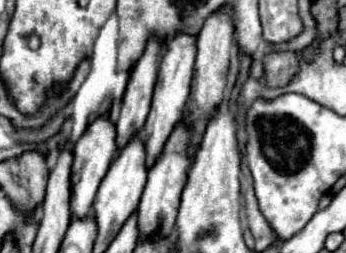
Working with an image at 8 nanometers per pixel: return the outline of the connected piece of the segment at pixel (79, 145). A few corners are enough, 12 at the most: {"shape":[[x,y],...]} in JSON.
{"shape":[[98,117],[72,149],[74,219],[92,197],[116,155],[116,127]]}

